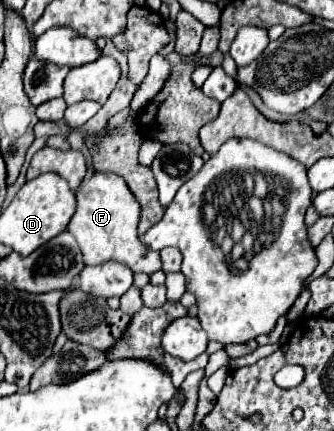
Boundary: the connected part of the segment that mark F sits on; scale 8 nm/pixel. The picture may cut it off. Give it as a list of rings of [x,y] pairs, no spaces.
[[[94,173],[92,179],[76,191],[76,201],[76,213],[70,219],[68,231],[76,237],[86,265],[118,261],[128,265],[134,273],[152,273],[160,269],[158,251],[152,251],[138,241],[136,225],[140,217],[140,205],[122,177],[114,173]]]

